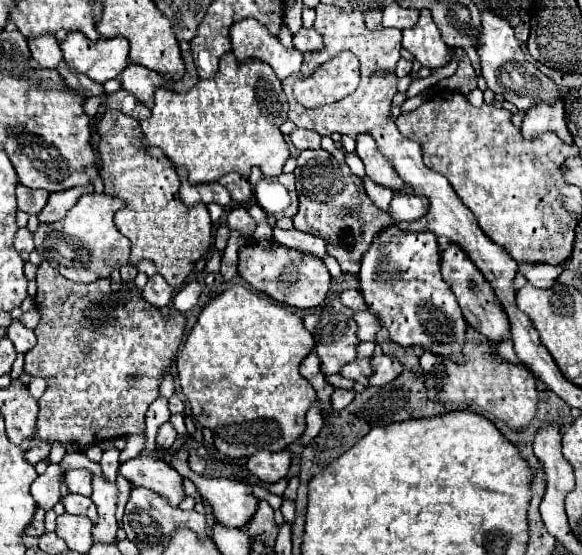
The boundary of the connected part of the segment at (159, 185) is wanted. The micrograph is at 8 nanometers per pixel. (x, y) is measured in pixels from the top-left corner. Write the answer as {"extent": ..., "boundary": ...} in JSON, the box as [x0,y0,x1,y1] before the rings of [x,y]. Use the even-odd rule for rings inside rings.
{"extent":[97,109,213,291],"boundary":[[[107,109],[99,121],[97,131],[101,137],[97,151],[101,159],[101,177],[105,179],[105,193],[119,197],[127,203],[125,209],[115,215],[115,225],[131,241],[129,263],[137,267],[143,259],[153,261],[157,267],[157,273],[163,275],[165,281],[171,287],[175,287],[175,291],[179,291],[187,283],[187,277],[191,275],[191,265],[199,261],[211,249],[213,223],[211,223],[207,207],[203,203],[189,207],[179,199],[179,177],[175,175],[173,163],[157,147],[147,149],[147,141],[143,141],[143,131],[137,119],[123,115],[117,109]]]}

